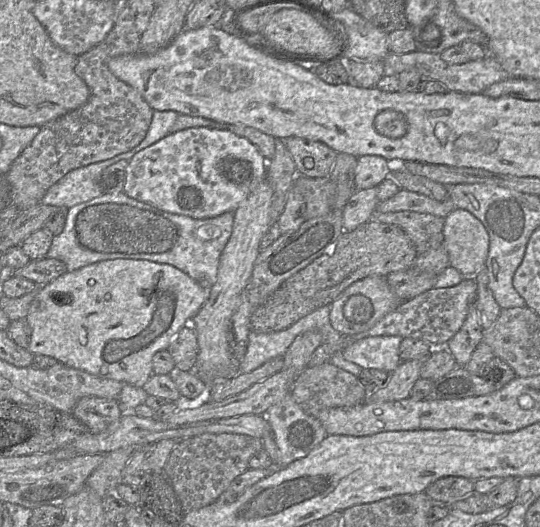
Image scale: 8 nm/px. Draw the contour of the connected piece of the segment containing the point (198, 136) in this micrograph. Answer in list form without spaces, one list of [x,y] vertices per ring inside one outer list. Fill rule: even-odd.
[[[191,127],[169,133],[156,143],[137,152],[126,169],[124,193],[162,211],[207,219],[234,212],[256,187],[266,179],[267,160],[248,139],[228,130]]]

